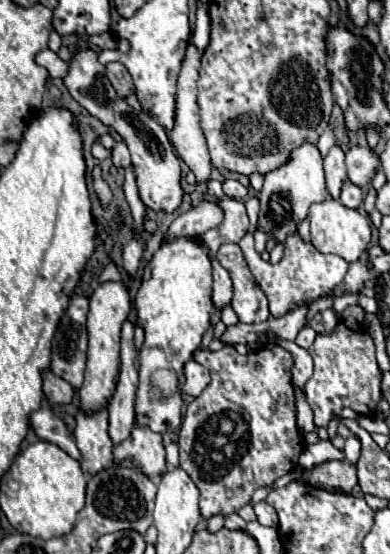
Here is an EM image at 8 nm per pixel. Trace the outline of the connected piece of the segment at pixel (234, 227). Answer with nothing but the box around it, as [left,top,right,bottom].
[203,196,249,256]

